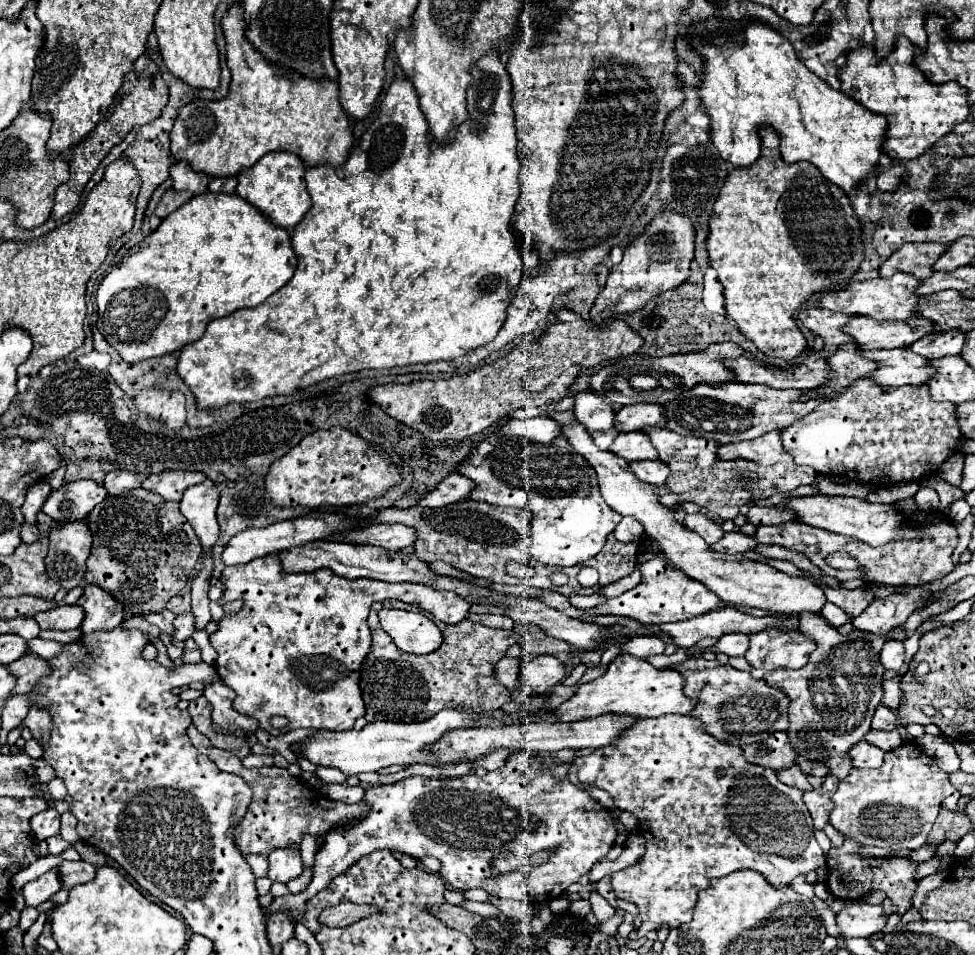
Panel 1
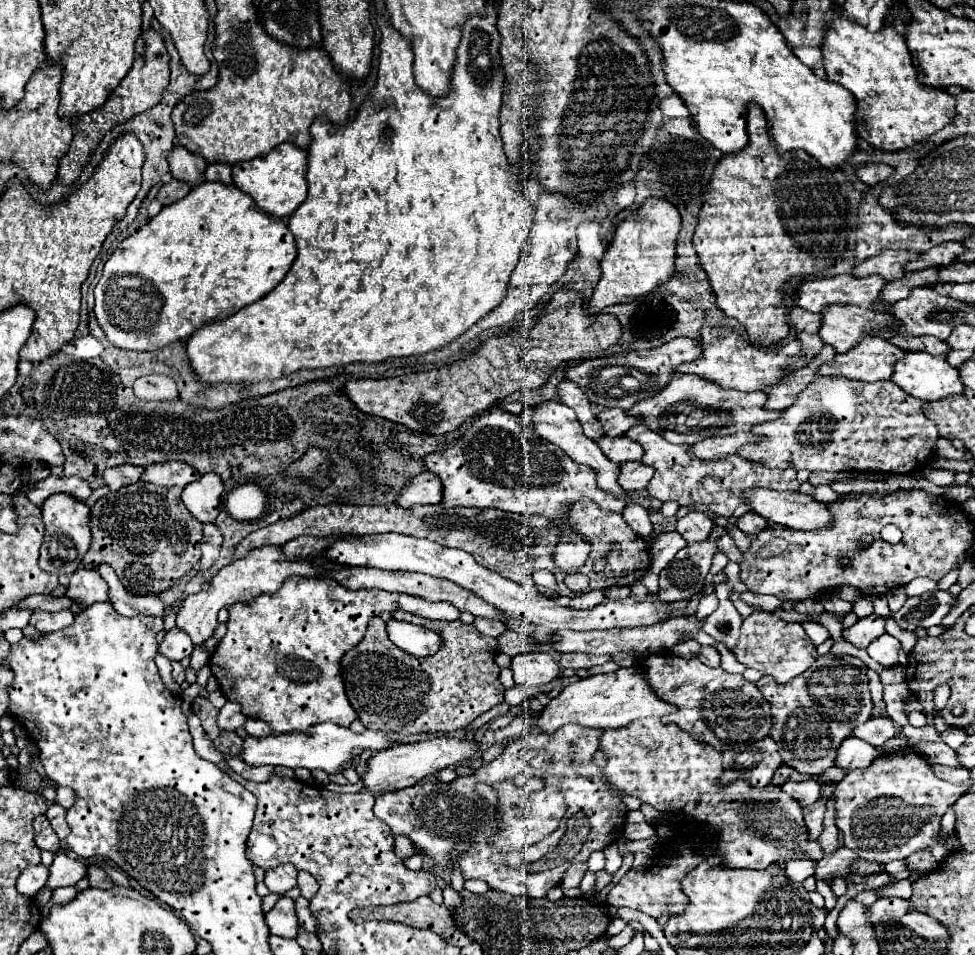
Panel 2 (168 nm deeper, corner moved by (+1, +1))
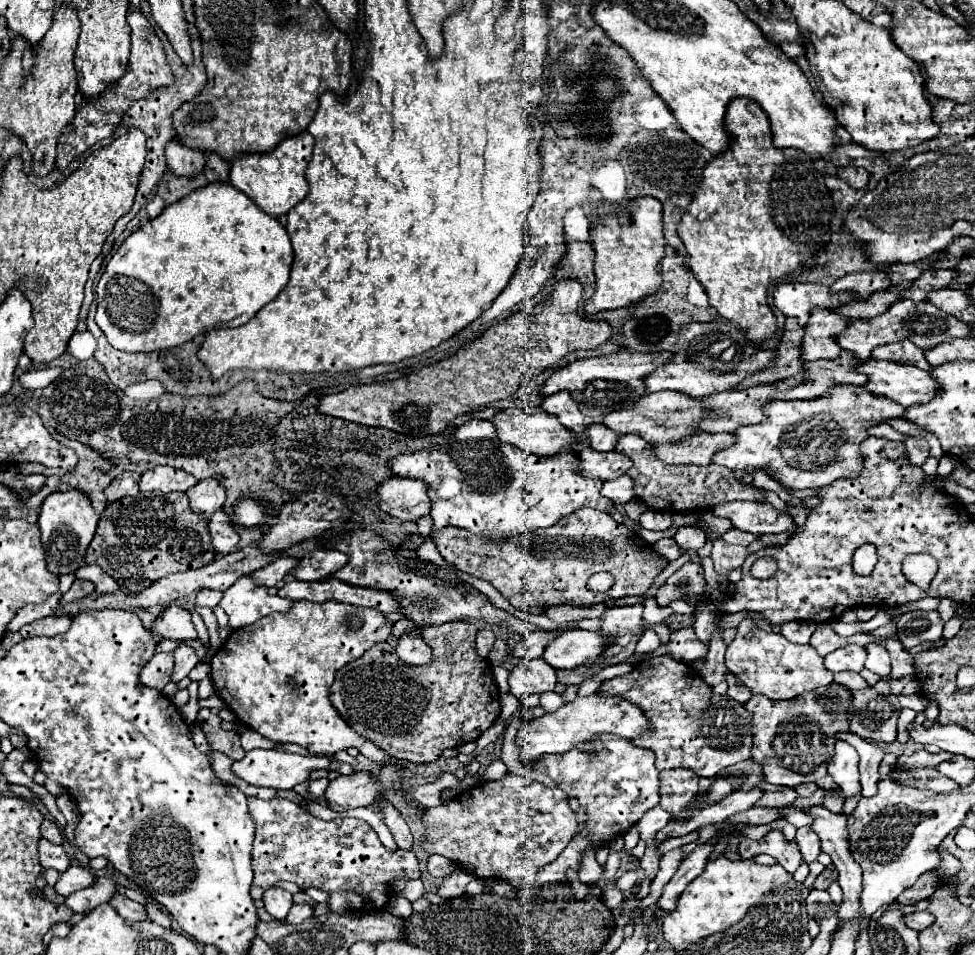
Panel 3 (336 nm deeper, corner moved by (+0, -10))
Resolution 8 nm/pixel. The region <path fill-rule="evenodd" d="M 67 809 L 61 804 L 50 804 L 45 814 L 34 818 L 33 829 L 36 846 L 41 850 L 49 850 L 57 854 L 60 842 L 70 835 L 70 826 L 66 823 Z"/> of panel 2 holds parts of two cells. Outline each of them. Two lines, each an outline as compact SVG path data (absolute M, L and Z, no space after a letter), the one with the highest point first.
M57 803L50 804L45 813L60 841L65 841L65 838L70 835L70 826L66 823L66 814L67 809Z
M40 814L37 818L34 818L33 829L35 833L34 840L40 851L49 850L50 853L54 853L54 855L57 854L57 851L61 847L61 841L57 834L55 834L55 830L52 828L52 825L50 825L45 814Z

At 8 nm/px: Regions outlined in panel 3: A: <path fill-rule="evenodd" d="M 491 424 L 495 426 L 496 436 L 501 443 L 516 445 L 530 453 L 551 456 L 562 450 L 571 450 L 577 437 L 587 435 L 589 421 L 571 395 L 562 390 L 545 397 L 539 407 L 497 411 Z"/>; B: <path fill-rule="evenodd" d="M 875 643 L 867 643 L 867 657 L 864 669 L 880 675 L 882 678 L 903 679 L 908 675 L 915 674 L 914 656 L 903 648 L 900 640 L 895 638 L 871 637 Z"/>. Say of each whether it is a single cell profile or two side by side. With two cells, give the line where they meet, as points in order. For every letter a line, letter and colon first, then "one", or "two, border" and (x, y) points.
A: two, border (539, 406), (553, 415), (560, 424), (568, 428), (576, 437)
B: two, border (875, 643), (880, 644), (889, 655), (891, 668), (888, 672), (889, 675)

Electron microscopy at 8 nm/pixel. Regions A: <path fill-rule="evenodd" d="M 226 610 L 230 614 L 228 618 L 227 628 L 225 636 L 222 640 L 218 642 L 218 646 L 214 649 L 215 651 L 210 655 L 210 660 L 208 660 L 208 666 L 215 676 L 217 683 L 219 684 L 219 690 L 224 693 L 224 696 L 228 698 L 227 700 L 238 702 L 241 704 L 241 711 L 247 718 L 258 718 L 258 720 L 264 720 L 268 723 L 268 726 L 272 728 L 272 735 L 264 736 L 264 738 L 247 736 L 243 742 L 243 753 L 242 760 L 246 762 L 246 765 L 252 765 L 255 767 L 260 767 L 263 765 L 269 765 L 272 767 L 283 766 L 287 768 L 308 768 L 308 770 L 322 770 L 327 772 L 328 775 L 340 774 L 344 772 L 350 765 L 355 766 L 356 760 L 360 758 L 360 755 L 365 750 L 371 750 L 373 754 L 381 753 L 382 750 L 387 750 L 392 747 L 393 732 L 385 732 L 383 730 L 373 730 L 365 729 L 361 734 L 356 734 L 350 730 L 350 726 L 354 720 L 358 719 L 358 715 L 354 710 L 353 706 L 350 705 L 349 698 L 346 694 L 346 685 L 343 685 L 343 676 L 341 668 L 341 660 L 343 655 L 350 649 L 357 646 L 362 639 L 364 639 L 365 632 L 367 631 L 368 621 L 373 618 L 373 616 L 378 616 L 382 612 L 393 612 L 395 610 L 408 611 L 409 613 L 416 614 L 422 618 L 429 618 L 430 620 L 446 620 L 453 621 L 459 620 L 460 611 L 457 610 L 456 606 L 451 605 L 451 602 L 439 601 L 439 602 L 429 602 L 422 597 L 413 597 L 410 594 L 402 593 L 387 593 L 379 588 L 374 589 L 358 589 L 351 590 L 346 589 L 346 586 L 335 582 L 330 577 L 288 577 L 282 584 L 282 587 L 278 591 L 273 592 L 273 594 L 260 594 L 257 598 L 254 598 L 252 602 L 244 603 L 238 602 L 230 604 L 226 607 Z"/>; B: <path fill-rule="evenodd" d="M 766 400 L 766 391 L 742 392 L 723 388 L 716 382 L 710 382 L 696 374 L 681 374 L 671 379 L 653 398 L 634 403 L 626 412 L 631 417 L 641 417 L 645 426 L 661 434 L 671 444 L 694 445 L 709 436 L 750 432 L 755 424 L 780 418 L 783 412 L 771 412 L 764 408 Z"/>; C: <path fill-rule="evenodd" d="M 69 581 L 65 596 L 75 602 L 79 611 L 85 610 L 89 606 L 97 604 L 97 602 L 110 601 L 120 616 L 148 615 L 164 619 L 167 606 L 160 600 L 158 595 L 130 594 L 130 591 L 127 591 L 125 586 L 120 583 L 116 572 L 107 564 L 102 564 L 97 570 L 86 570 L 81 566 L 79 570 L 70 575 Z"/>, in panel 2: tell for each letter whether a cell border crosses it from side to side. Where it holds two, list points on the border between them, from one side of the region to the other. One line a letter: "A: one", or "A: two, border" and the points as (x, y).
A: two, border (347, 727), (332, 721), (325, 721), (315, 723), (307, 731), (301, 730), (272, 734)
B: one
C: two, border (97, 570), (108, 587), (107, 594), (109, 600)

